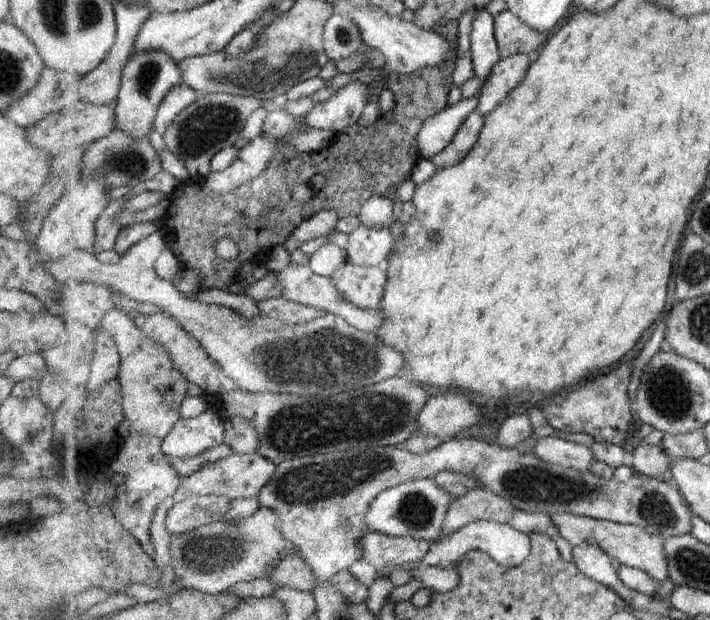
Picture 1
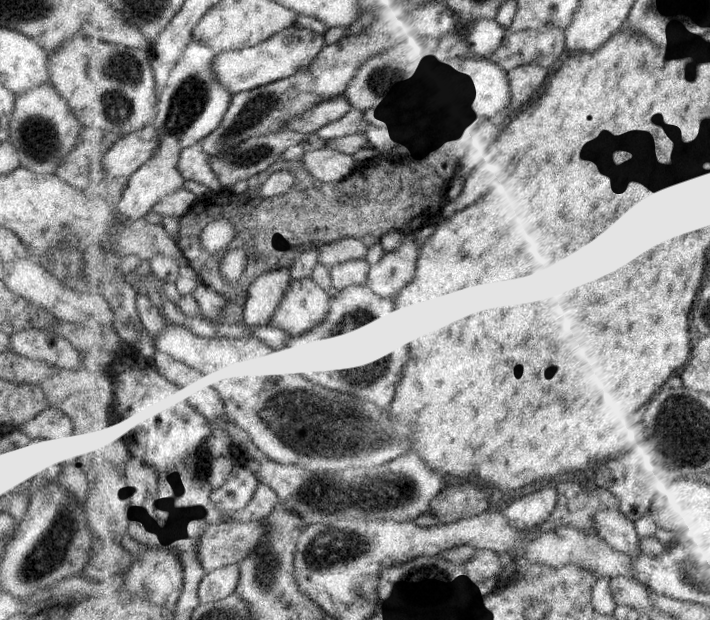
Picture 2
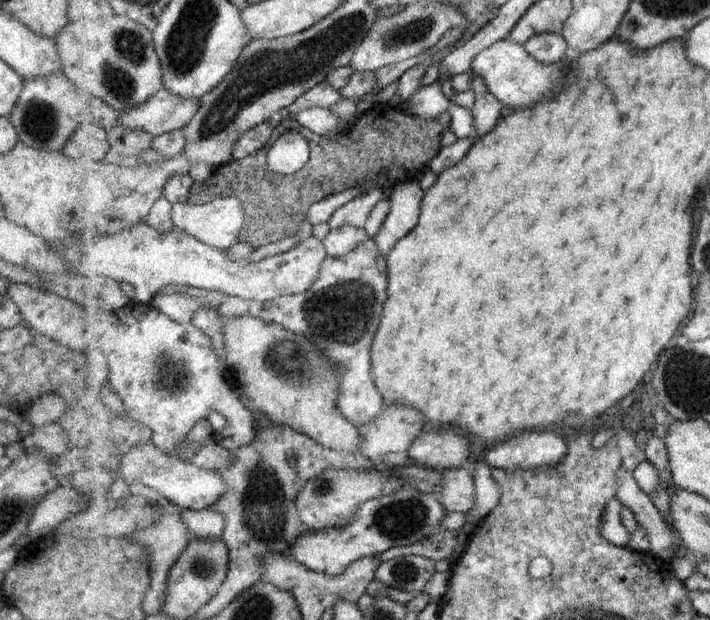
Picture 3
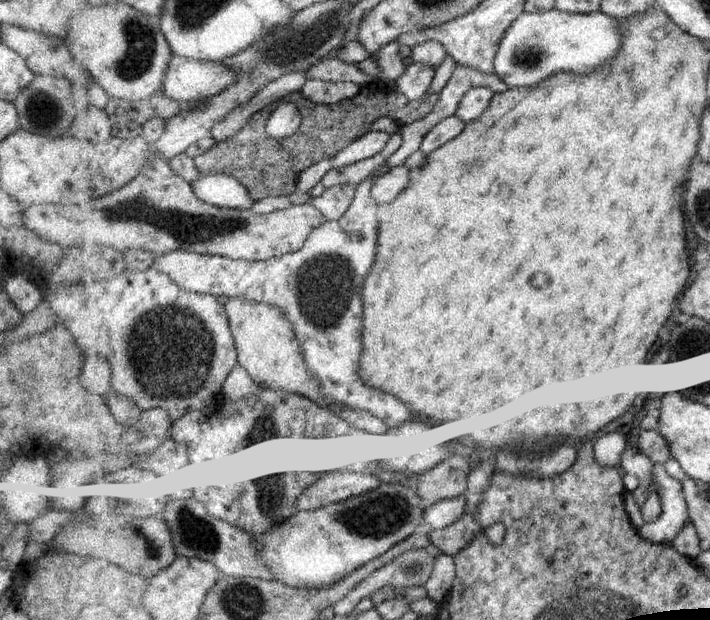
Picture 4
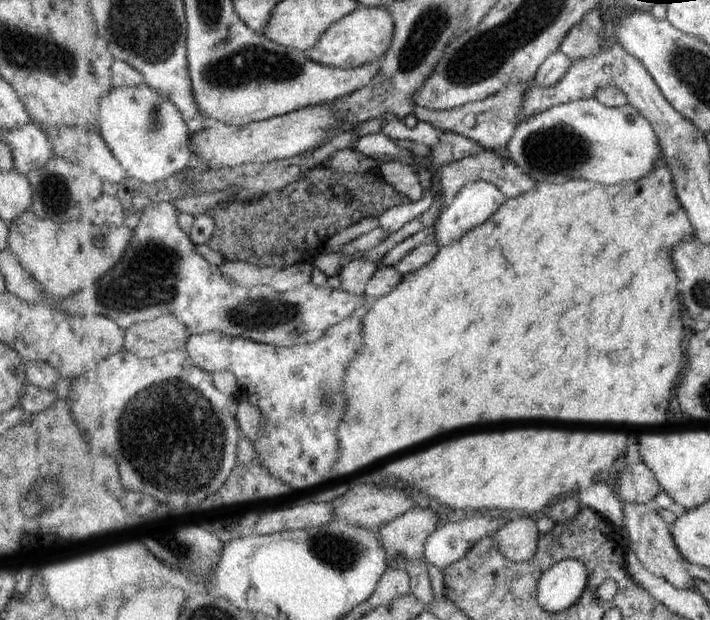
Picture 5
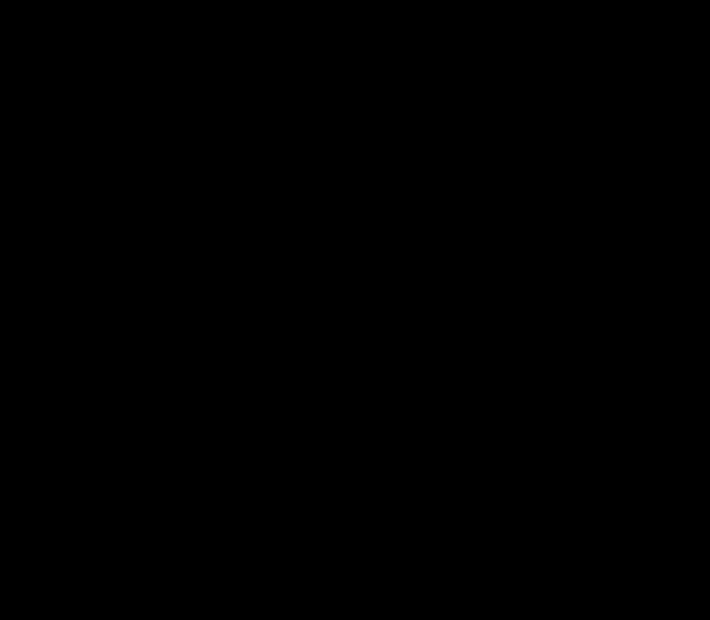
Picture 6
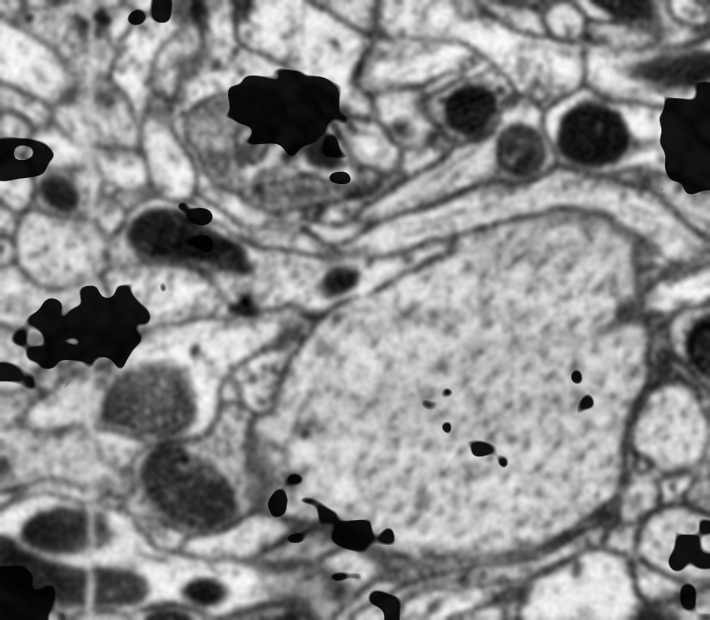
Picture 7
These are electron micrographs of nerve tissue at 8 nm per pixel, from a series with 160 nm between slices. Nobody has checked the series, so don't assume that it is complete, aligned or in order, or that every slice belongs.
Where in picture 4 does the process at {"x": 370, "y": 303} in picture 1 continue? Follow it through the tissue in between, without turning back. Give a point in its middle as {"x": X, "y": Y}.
{"x": 320, "y": 288}

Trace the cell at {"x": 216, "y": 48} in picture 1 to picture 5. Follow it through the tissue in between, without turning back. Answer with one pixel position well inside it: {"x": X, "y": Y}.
{"x": 365, "y": 37}

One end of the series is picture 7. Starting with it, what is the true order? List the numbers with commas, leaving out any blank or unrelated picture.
7, 5, 4, 3, 2, 1

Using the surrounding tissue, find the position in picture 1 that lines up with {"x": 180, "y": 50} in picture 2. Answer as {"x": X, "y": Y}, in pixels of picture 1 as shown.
{"x": 156, "y": 1}

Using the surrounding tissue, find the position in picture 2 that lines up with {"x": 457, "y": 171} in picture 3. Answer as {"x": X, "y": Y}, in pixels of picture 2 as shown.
{"x": 464, "y": 215}

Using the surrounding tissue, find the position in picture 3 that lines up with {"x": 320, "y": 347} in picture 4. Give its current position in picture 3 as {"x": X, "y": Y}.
{"x": 323, "y": 379}

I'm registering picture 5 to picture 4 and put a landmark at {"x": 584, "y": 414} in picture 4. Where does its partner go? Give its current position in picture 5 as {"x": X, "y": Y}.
{"x": 574, "y": 448}

